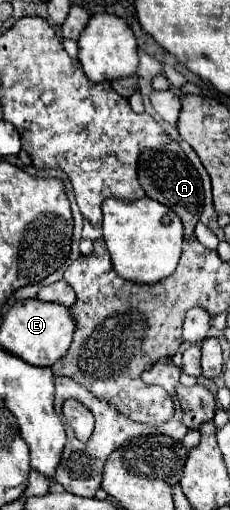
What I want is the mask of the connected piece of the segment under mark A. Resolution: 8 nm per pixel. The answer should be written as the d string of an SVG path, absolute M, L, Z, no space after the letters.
M180 140L179 144L176 141L170 141L162 145L160 149L142 151L140 163L138 163L138 179L148 197L158 199L166 207L170 207L174 213L178 213L184 225L184 237L192 237L194 225L198 223L202 213L202 205L206 201L212 201L212 207L214 207L211 180L192 147L183 140Z

